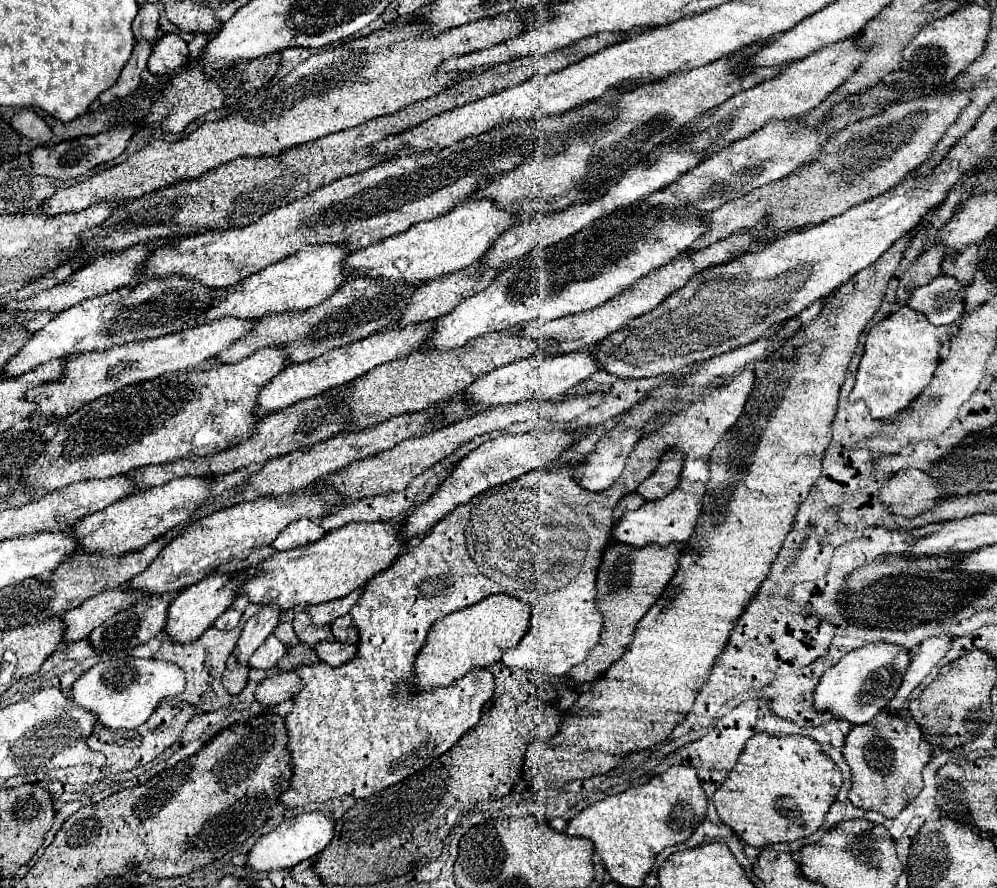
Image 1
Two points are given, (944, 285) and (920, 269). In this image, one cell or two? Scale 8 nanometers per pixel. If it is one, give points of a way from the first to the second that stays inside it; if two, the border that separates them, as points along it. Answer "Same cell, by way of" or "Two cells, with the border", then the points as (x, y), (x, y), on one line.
Two cells, with the border (907, 305), (908, 297), (915, 288), (928, 284), (933, 278), (940, 276), (942, 273)

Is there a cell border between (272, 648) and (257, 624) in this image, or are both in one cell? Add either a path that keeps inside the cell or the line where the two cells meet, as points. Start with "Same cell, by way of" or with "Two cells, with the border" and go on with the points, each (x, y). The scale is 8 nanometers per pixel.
Two cells, with the border (248, 664), (249, 658), (257, 651), (257, 648), (273, 633)

